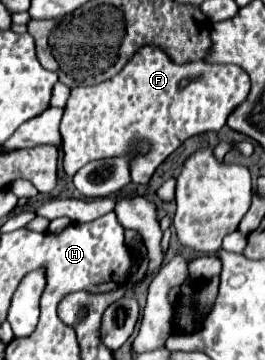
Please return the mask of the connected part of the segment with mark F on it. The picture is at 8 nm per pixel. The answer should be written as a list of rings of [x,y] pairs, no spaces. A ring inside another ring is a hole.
[[[141,47],[133,59],[123,67],[117,77],[93,85],[93,87],[75,87],[71,89],[71,97],[65,105],[65,115],[61,119],[61,137],[63,137],[63,169],[67,175],[75,175],[83,165],[97,159],[109,157],[127,157],[131,147],[139,143],[149,143],[147,153],[133,155],[129,159],[131,179],[133,183],[147,183],[155,169],[189,137],[219,131],[233,107],[238,107],[249,93],[249,77],[237,65],[205,65],[203,61],[175,65],[171,59],[157,47]],[[187,79],[189,85],[179,89],[179,81]]]

